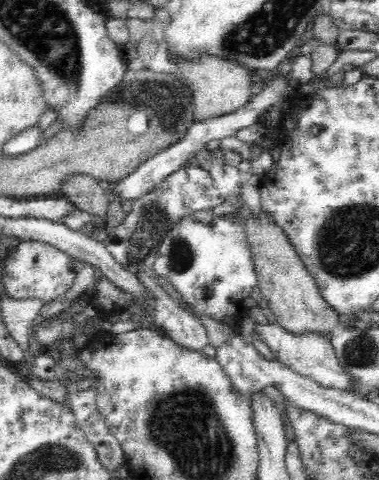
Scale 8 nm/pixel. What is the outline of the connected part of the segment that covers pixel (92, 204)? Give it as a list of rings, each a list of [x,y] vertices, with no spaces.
[[[88,175],[69,177],[60,192],[67,196],[70,203],[79,211],[87,212],[104,221],[112,202],[108,188]]]

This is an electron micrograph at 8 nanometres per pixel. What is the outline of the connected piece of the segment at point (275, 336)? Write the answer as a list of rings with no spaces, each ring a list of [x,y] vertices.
[[[265,321],[256,323],[255,332],[257,332],[257,339],[262,340],[270,348],[274,353],[275,360],[280,364],[291,368],[298,374],[314,379],[320,386],[353,392],[353,380],[351,380],[349,374],[344,372],[342,365],[338,362],[330,336],[312,334],[311,332],[294,336],[291,332],[284,330],[278,323]]]

